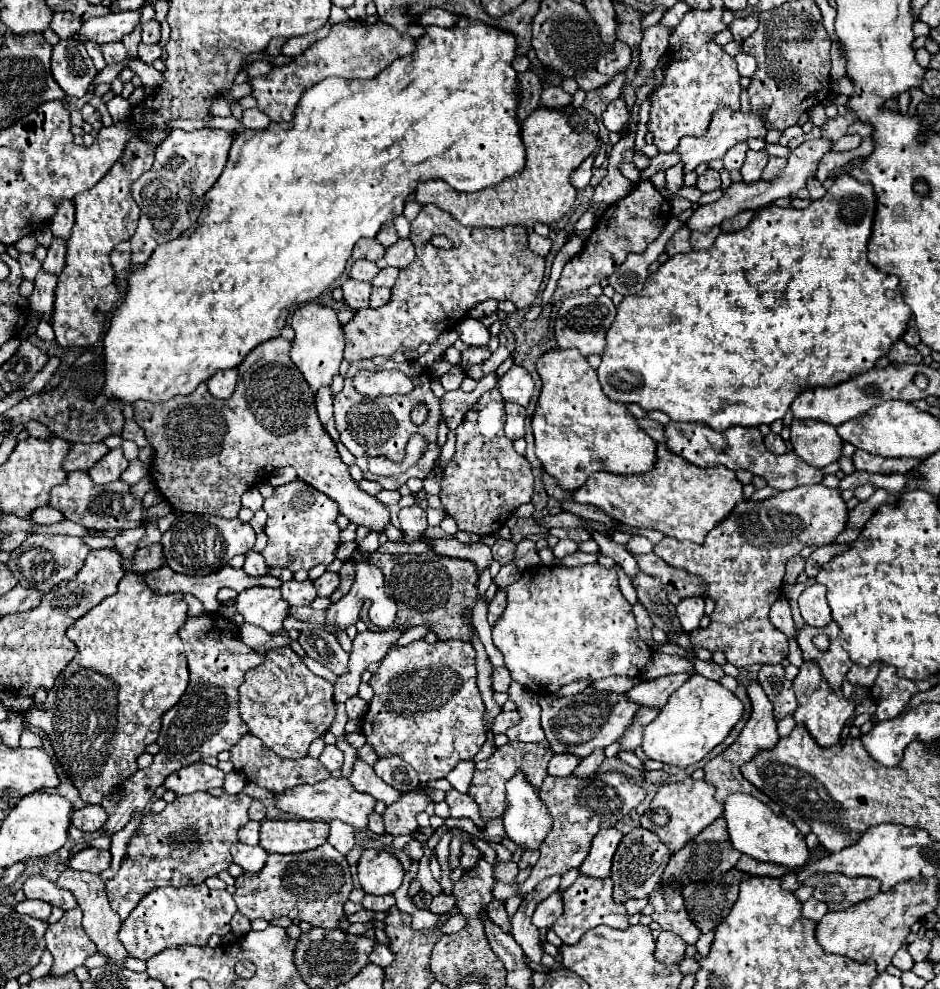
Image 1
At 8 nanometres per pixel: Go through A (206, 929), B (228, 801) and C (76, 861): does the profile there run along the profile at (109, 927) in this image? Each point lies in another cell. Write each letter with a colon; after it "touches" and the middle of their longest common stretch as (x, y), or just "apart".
A: touches (120, 940)
B: touches (109, 902)
C: touches (83, 870)

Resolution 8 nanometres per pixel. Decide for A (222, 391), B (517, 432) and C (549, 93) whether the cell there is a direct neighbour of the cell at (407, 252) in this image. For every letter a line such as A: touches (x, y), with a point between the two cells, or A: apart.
A: apart
B: apart
C: apart

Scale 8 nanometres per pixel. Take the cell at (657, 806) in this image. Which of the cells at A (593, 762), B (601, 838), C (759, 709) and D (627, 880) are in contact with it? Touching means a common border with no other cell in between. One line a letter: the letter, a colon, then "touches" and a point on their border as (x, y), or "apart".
A: apart
B: apart
C: touches (714, 791)
D: touches (658, 836)

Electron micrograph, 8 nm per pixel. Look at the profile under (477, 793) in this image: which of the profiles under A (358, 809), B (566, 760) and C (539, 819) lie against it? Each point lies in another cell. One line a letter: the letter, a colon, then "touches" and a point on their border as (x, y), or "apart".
A: apart
B: touches (547, 764)
C: touches (505, 787)

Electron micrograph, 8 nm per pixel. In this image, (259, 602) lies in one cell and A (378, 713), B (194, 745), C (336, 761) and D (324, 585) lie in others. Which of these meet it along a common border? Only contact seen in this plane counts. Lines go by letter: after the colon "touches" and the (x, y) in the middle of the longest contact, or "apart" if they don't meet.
A: apart
B: touches (223, 616)
C: apart
D: apart

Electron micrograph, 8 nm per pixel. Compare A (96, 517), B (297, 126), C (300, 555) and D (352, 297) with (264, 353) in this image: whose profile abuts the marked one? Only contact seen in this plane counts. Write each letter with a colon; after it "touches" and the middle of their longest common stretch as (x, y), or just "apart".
A: touches (169, 503)
B: touches (169, 398)
C: touches (321, 492)
D: apart

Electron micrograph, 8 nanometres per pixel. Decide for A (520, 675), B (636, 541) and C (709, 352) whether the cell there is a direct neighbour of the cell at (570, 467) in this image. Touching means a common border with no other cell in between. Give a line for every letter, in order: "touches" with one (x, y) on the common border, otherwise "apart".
A: apart
B: apart
C: touches (604, 392)

